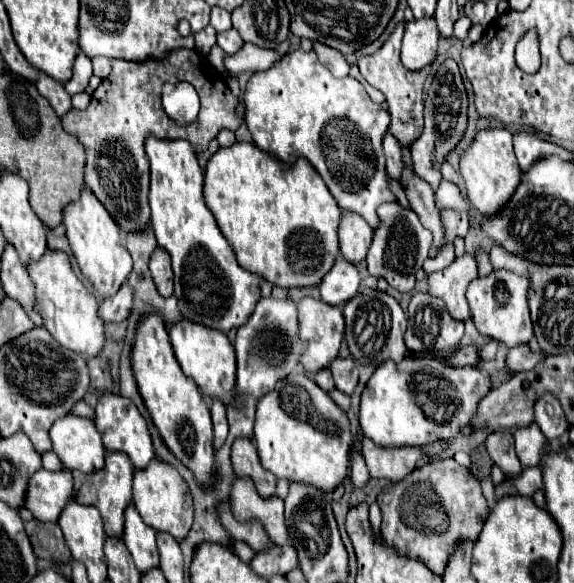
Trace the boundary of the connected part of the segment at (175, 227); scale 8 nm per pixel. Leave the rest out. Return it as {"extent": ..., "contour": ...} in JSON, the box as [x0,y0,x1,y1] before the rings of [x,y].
{"extent":[145,136,261,332],"contour":[[[149,136],[145,142],[145,150],[151,162],[151,226],[157,236],[157,244],[169,252],[173,262],[173,284],[175,284],[175,298],[179,304],[179,312],[183,318],[203,324],[207,328],[229,332],[231,328],[243,326],[251,312],[255,310],[255,304],[259,302],[259,282],[261,278],[253,272],[247,272],[239,266],[231,246],[223,238],[223,234],[217,228],[217,222],[203,200],[203,168],[197,162],[197,156],[187,140],[159,140],[155,136]]]}

